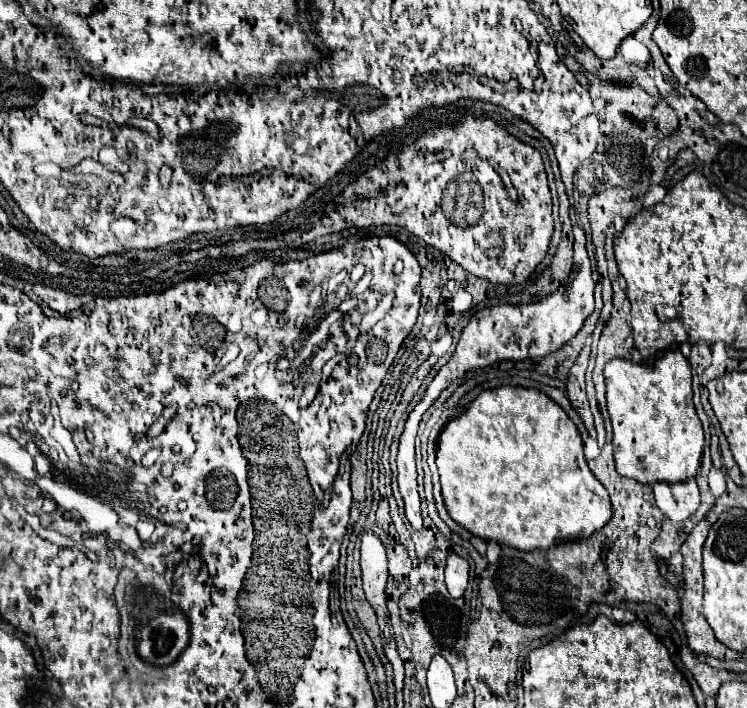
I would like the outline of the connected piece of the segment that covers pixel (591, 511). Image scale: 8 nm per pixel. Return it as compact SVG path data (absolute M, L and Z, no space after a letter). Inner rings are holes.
M502 385L482 391L438 437L436 465L446 509L472 535L518 549L548 549L562 541L584 539L612 519L612 505L606 487L588 469L582 447L580 433L564 409L538 389Z

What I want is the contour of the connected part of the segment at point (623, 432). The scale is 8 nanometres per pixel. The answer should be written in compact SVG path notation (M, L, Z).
M668 349L652 365L634 363L630 359L614 359L604 367L606 379L606 409L612 421L612 445L616 471L624 477L632 477L644 483L680 483L690 477L696 477L700 467L700 453L704 447L702 423L696 415L692 403L692 375L690 363L680 353L680 349Z

